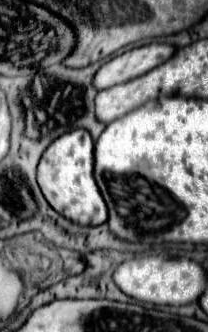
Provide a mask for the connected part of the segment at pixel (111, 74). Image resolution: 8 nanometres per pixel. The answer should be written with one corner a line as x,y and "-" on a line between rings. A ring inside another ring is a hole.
157,42
141,48
133,48
103,64
99,72
93,76
93,86
97,90
105,90
105,88
129,82
133,78
139,78
145,72
153,70
155,66
163,64
167,56
173,56
173,52
175,52
173,46
157,44

